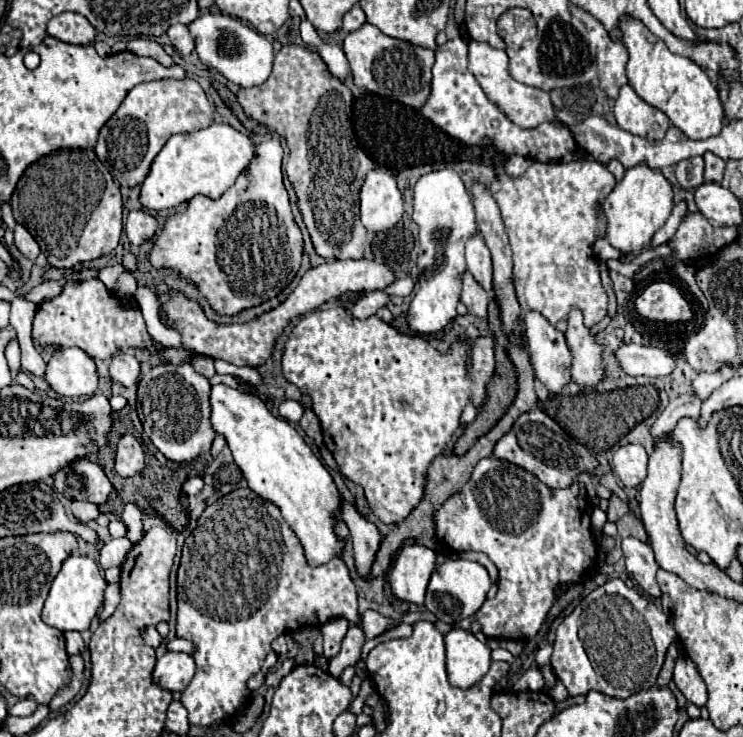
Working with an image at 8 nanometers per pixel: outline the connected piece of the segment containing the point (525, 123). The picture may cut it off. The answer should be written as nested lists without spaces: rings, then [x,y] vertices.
[[[469,41],[469,71],[475,75],[477,83],[481,85],[481,89],[485,91],[485,95],[499,105],[499,109],[519,127],[523,129],[531,129],[537,127],[543,121],[555,121],[555,111],[553,111],[553,103],[549,99],[549,93],[523,85],[519,81],[515,81],[509,75],[509,57],[503,49],[495,49],[485,41]]]

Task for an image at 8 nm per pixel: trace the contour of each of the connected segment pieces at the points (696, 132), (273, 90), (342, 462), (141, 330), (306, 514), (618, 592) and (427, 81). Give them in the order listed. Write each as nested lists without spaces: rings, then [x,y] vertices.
[[[623,15],[619,27],[621,41],[629,51],[627,79],[637,95],[641,95],[641,99],[655,109],[661,109],[689,139],[707,139],[717,135],[723,127],[723,105],[707,71],[691,59],[671,53],[665,43],[657,39],[639,19]]]
[[[283,45],[281,51],[275,55],[273,61],[273,73],[263,85],[241,89],[237,95],[243,111],[277,131],[281,137],[285,137],[289,145],[289,161],[287,161],[287,175],[295,187],[297,193],[297,205],[303,213],[303,221],[311,233],[315,251],[325,259],[363,259],[365,239],[367,231],[359,221],[359,187],[363,183],[363,177],[367,171],[371,171],[375,165],[373,161],[357,147],[351,119],[353,109],[353,95],[351,91],[329,73],[327,65],[319,57],[317,51],[311,51],[301,45]]]
[[[329,307],[329,309],[317,309],[317,311],[311,311],[307,315],[303,315],[297,325],[293,327],[293,331],[289,333],[287,337],[287,343],[285,343],[285,353],[283,353],[283,375],[289,383],[293,383],[301,393],[307,393],[311,395],[313,399],[313,411],[315,415],[319,417],[321,421],[321,427],[323,427],[323,441],[325,445],[329,447],[329,451],[333,453],[337,465],[339,465],[339,471],[359,483],[365,491],[365,497],[369,501],[369,507],[373,509],[373,513],[383,521],[383,523],[399,523],[403,521],[415,507],[417,503],[423,499],[423,485],[425,485],[425,473],[427,473],[427,467],[429,463],[445,449],[447,441],[453,437],[453,433],[457,431],[459,427],[459,419],[461,419],[461,411],[463,407],[467,405],[469,399],[473,399],[473,403],[479,407],[483,403],[483,397],[485,397],[485,383],[489,381],[489,377],[493,375],[493,369],[495,369],[495,359],[493,359],[493,337],[479,337],[477,343],[473,345],[473,361],[471,361],[471,367],[467,369],[465,365],[465,345],[463,343],[455,343],[451,347],[451,351],[447,355],[441,355],[433,345],[429,345],[423,337],[417,337],[417,335],[401,335],[397,333],[391,325],[387,325],[385,321],[381,321],[377,315],[373,315],[371,319],[355,319],[351,309],[347,307]]]
[[[99,279],[67,283],[59,297],[39,305],[33,321],[33,337],[43,347],[79,347],[93,359],[107,359],[117,349],[145,347],[151,341],[139,307],[123,305]]]
[[[215,385],[211,389],[211,427],[225,437],[249,487],[281,509],[285,521],[299,537],[309,565],[327,563],[345,549],[345,543],[333,533],[333,515],[339,511],[341,495],[323,463],[283,417],[275,417],[253,393]]]
[[[611,579],[605,585],[591,591],[571,615],[563,619],[557,627],[557,637],[553,643],[551,667],[557,673],[557,679],[567,687],[569,695],[587,695],[589,691],[599,691],[611,697],[627,699],[639,691],[645,691],[655,685],[661,671],[667,647],[677,639],[671,617],[657,609],[651,601],[639,595],[635,589],[629,589],[621,579]]]
[[[363,23],[357,31],[347,33],[343,41],[343,51],[349,59],[353,71],[353,83],[357,87],[365,87],[377,95],[391,97],[409,107],[421,107],[425,103],[431,85],[431,67],[435,61],[435,53],[431,49],[421,49],[421,47],[415,49],[413,45],[409,47],[407,41],[387,37],[375,25]]]

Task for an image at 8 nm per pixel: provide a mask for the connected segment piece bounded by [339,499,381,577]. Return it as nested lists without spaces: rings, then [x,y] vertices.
[[[343,499],[339,513],[341,513],[341,519],[347,523],[347,527],[351,531],[357,573],[361,577],[367,577],[371,563],[375,559],[375,553],[379,549],[379,543],[381,543],[379,529],[357,511],[355,503],[349,503],[349,501]]]

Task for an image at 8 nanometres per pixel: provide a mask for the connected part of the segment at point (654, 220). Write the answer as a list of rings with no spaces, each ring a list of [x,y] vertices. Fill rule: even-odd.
[[[639,163],[631,169],[625,169],[625,175],[603,203],[603,213],[607,215],[607,241],[627,253],[623,261],[637,257],[653,233],[669,219],[673,211],[673,189],[671,183],[659,169],[651,169],[647,163]]]

